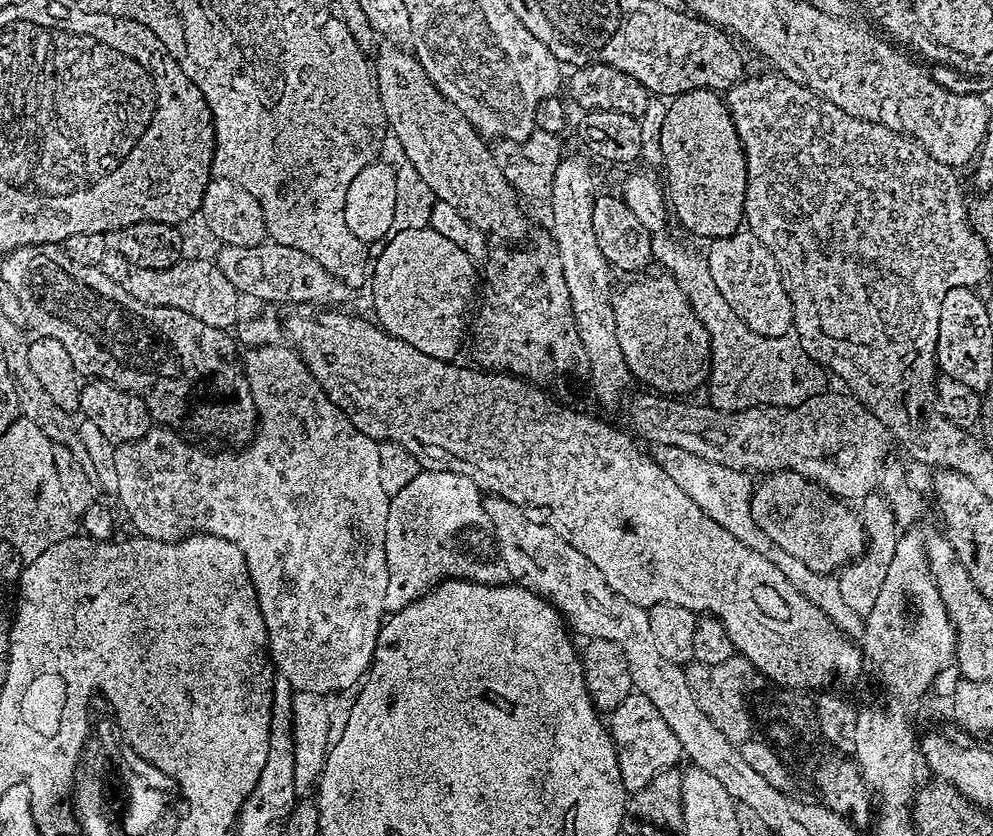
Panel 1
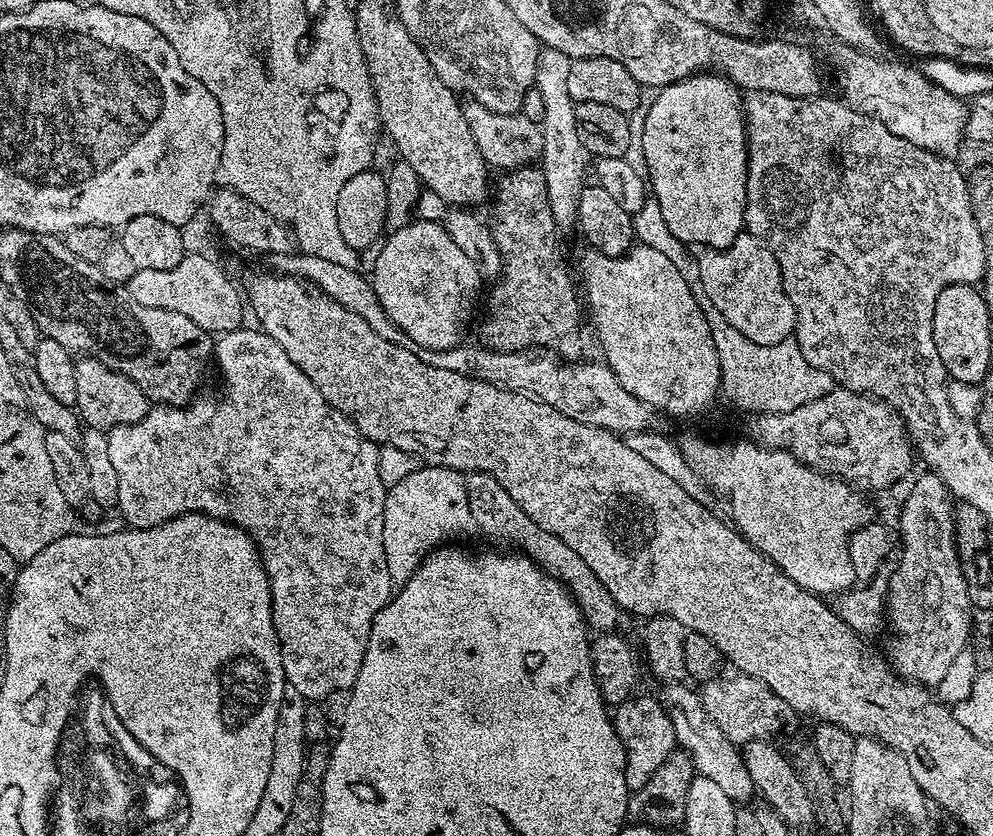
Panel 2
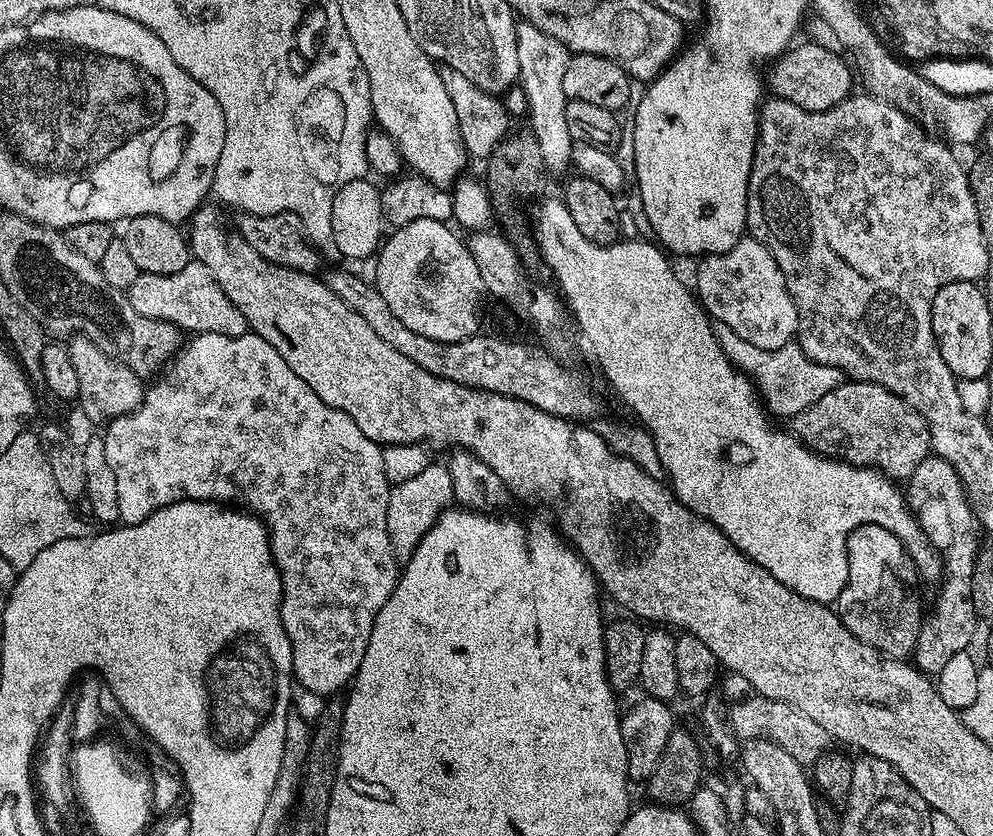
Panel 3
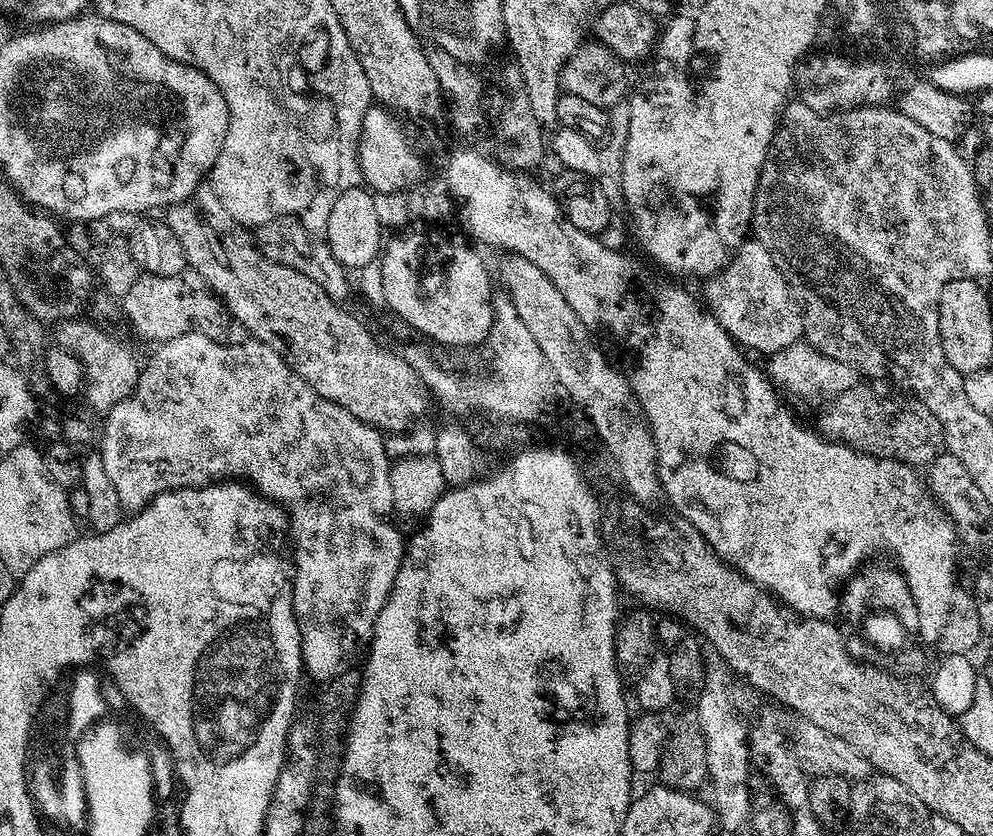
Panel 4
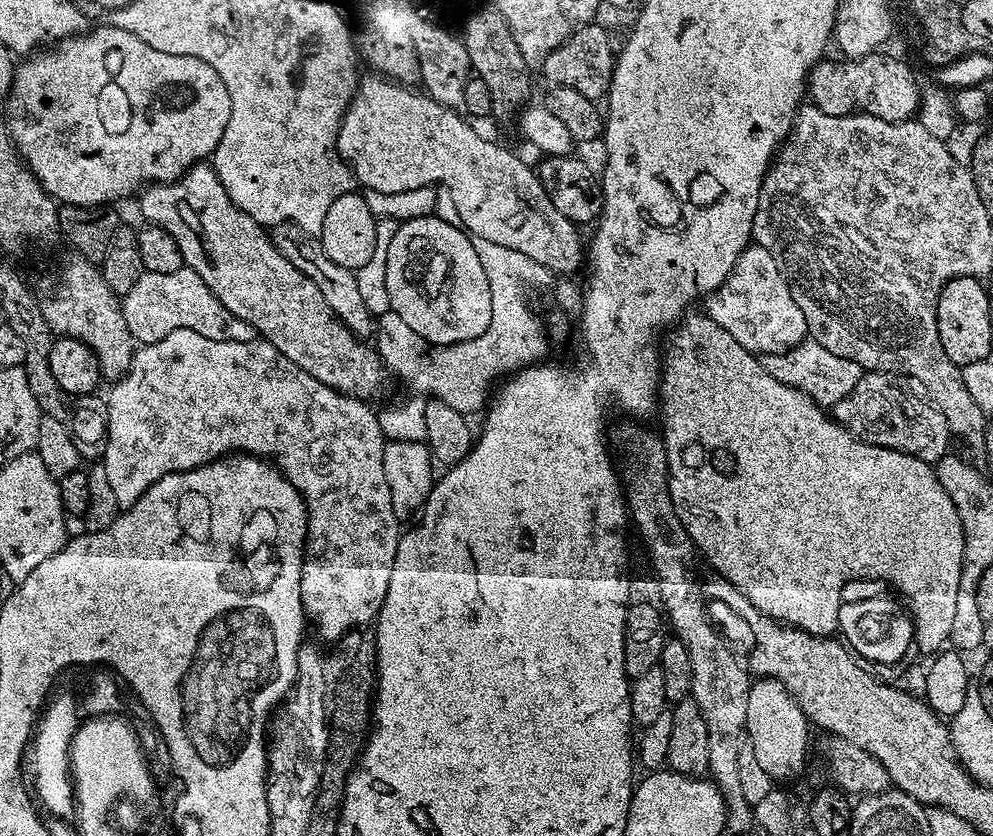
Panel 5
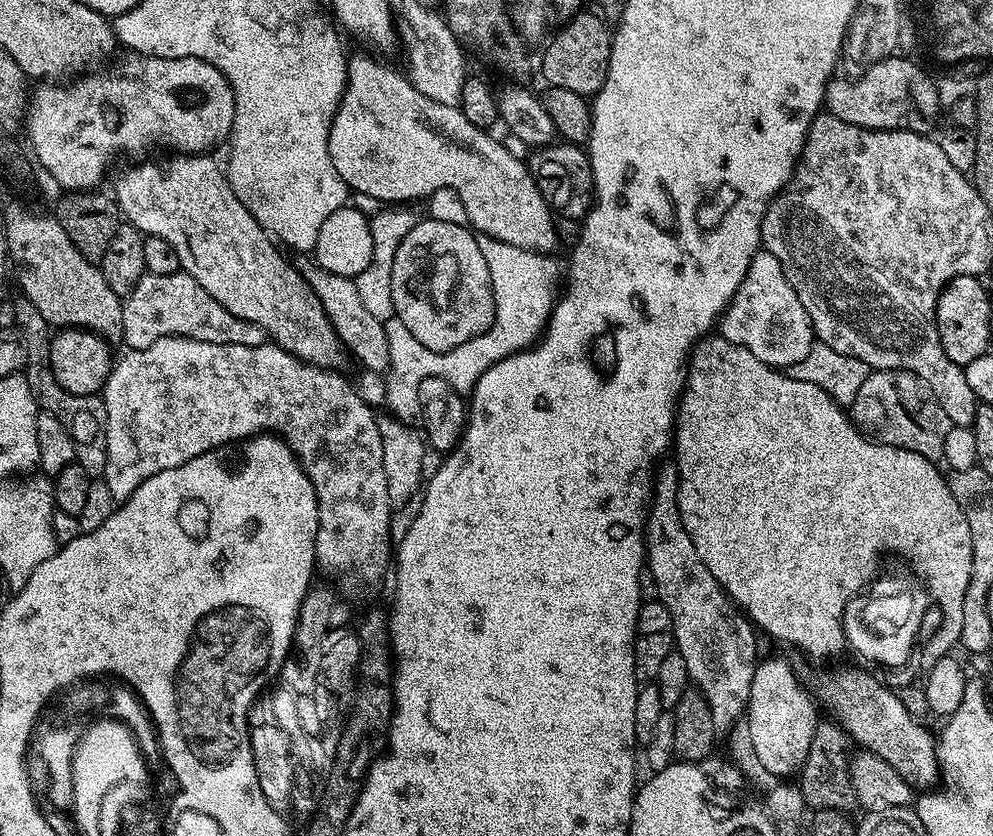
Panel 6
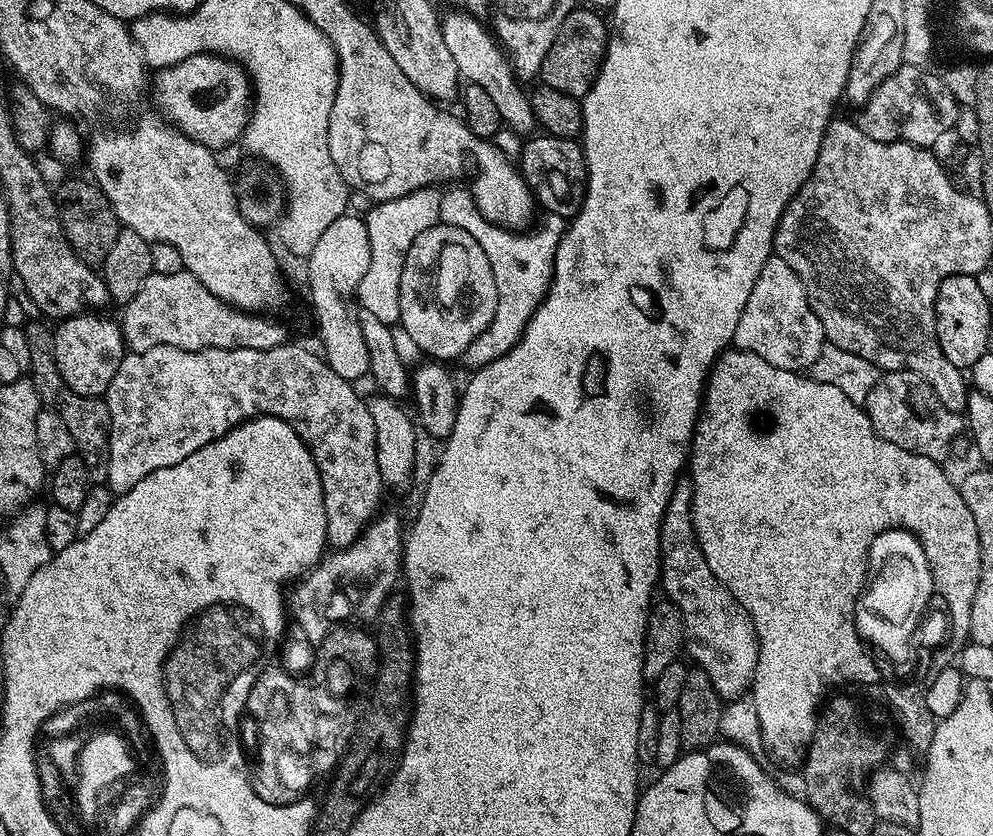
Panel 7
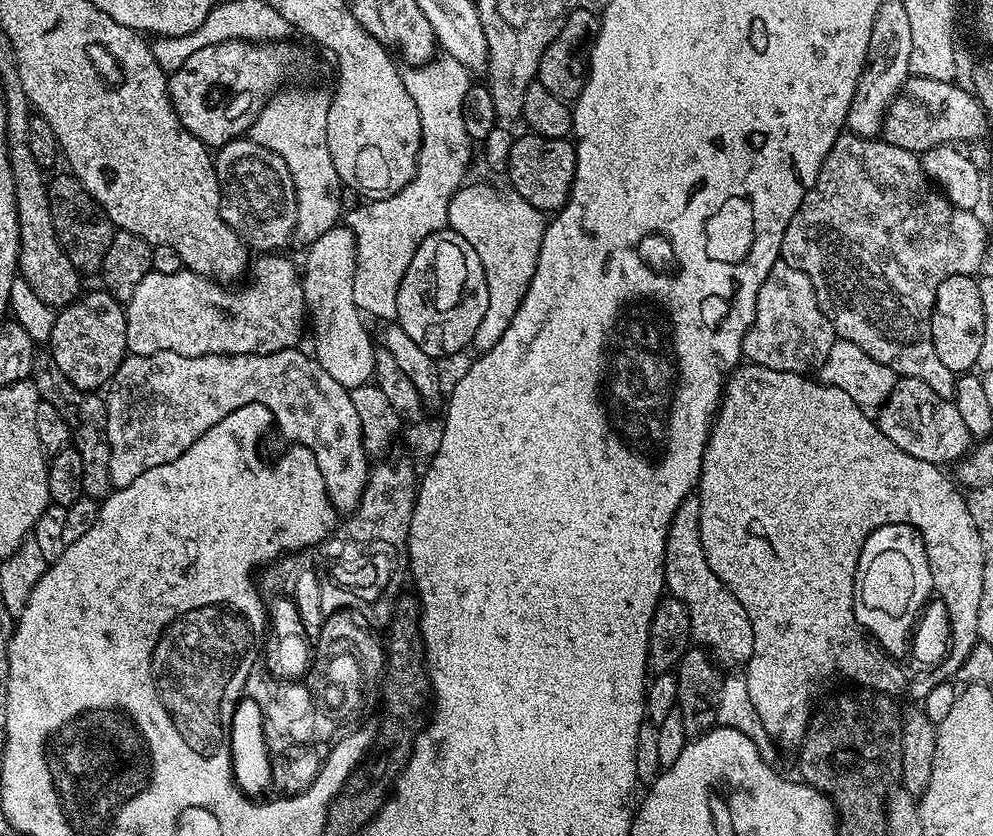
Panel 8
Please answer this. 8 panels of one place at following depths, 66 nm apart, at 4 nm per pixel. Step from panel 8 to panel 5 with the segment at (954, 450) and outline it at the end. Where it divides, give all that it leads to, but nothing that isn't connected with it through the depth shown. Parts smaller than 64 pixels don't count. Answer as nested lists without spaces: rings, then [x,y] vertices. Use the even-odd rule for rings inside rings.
[[[865,371],[858,386],[854,386],[854,390],[850,390],[842,402],[830,409],[830,415],[854,438],[874,446],[898,450],[914,458],[922,458],[927,464],[935,465],[950,452],[950,433],[944,415],[905,377],[895,372]]]

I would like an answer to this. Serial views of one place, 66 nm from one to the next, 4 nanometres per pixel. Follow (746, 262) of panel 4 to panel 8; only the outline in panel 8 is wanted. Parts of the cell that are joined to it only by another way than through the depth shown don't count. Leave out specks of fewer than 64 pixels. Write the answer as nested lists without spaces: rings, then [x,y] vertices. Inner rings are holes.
[[[776,260],[758,290],[754,322],[744,339],[743,359],[770,370],[812,374],[826,362],[826,354],[830,354],[837,338],[834,326],[818,306],[810,278],[784,260]]]

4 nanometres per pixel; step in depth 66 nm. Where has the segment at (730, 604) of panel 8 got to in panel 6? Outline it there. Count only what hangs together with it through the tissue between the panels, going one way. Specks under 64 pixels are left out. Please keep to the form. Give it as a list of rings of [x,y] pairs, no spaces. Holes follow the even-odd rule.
[[[661,467],[654,484],[652,502],[644,526],[646,572],[656,583],[655,599],[670,610],[674,622],[674,648],[686,662],[689,681],[710,706],[711,718],[718,732],[729,731],[747,711],[750,698],[753,661],[748,661],[740,636],[728,621],[724,609],[726,597],[714,574],[706,570],[706,562],[698,558],[686,526],[682,526],[678,490],[680,485],[675,467]]]

